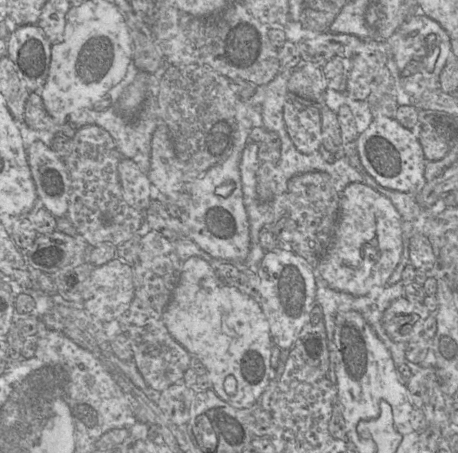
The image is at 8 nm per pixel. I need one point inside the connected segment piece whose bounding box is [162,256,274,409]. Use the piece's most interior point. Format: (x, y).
(226, 329)

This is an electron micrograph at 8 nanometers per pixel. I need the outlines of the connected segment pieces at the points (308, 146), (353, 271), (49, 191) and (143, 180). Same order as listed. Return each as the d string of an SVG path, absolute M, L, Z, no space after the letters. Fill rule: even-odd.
M290 95L284 105L283 119L287 133L299 152L312 154L319 150L322 140L320 105Z
M355 182L341 193L338 221L316 271L331 288L364 296L386 285L401 259L402 250L402 221L393 203L364 182Z
M40 140L26 147L26 152L38 199L55 218L66 217L70 176L64 159Z
M122 157L118 164L118 174L125 201L133 208L145 211L156 193L148 178L131 159Z

